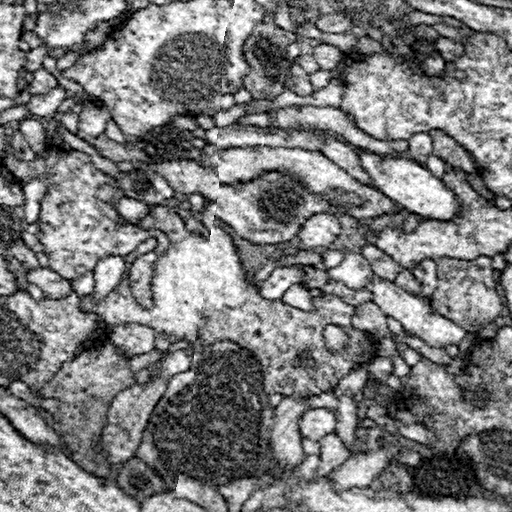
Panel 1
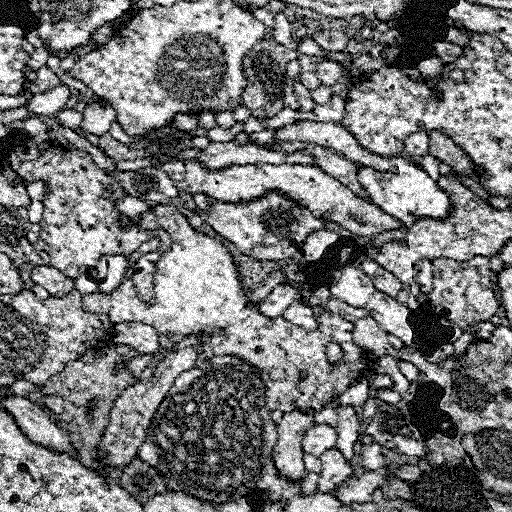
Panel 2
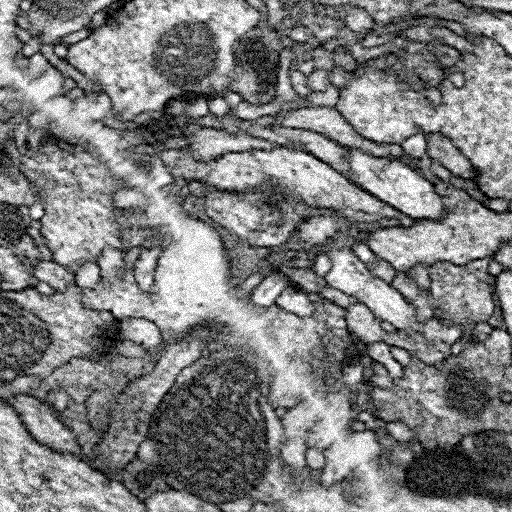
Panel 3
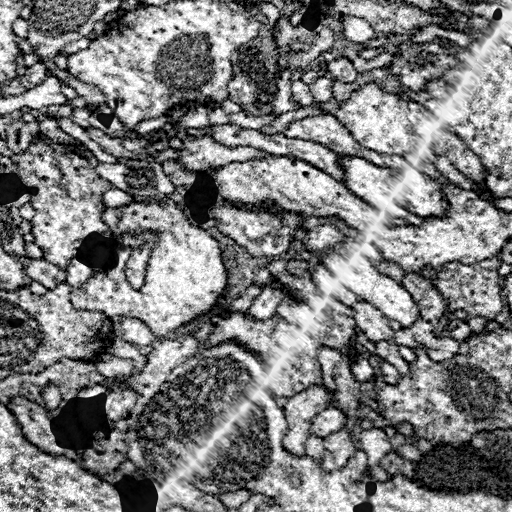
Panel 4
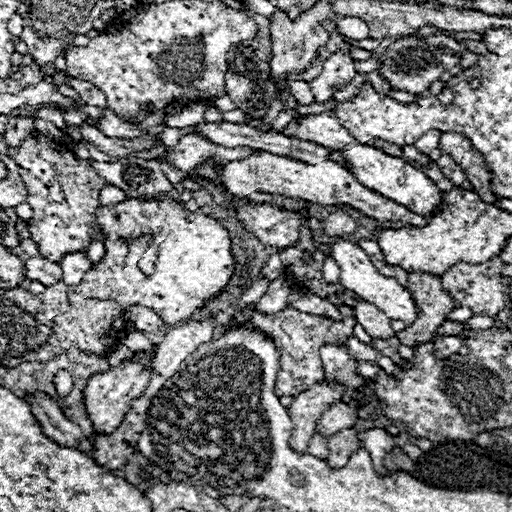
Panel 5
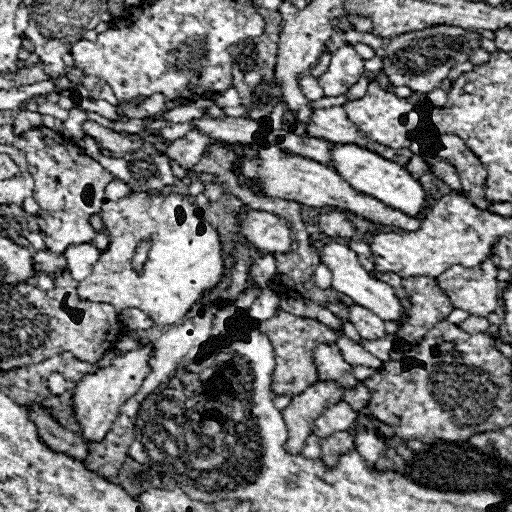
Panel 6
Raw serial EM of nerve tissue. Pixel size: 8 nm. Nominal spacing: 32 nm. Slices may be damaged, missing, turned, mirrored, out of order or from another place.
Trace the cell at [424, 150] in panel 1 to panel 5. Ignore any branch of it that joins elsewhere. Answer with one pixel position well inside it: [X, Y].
[430, 142]

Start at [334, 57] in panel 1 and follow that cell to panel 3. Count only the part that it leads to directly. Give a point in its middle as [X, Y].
[323, 60]

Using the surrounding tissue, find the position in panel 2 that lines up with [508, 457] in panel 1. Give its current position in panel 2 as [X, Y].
[504, 458]

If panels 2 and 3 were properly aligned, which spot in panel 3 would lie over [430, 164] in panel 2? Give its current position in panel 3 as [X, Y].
[428, 167]

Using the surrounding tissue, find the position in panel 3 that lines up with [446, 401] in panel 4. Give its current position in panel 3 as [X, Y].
[438, 401]

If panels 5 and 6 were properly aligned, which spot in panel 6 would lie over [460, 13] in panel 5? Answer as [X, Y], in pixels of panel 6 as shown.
[467, 9]

